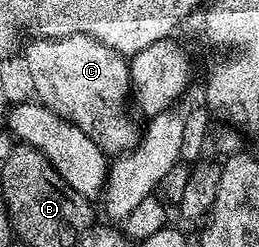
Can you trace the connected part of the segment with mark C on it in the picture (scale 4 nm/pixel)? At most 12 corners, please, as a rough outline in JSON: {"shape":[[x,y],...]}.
{"shape":[[71,35],[35,39],[39,104],[108,155],[130,146],[123,54]]}

